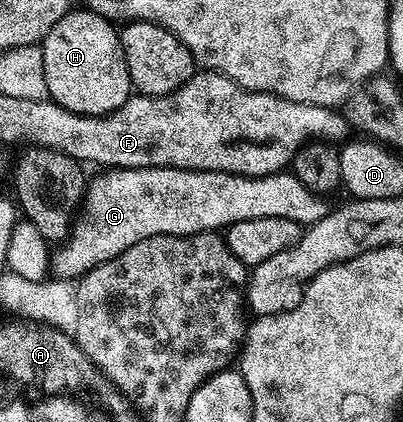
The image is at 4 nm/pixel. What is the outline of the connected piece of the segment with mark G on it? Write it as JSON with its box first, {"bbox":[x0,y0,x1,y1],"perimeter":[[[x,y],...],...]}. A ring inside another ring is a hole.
{"bbox":[54,168,330,280],"perimeter":[[[114,168],[101,171],[101,176],[91,177],[87,185],[82,211],[79,213],[77,224],[71,239],[63,245],[60,253],[56,252],[54,256],[54,272],[57,277],[62,279],[76,280],[86,275],[91,268],[96,268],[102,262],[122,254],[122,250],[130,250],[134,242],[142,242],[142,238],[154,238],[155,236],[189,236],[199,232],[214,232],[227,229],[228,225],[234,222],[246,222],[246,218],[290,218],[290,222],[298,222],[302,226],[316,224],[328,215],[330,205],[327,204],[325,197],[314,189],[306,187],[299,178],[292,175],[291,171],[269,172],[267,176],[241,176],[234,172],[191,172],[185,168]]]}

